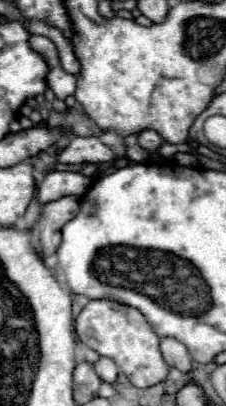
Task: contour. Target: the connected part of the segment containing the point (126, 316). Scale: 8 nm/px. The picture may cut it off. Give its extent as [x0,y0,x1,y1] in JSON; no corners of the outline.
[76,300,168,388]

